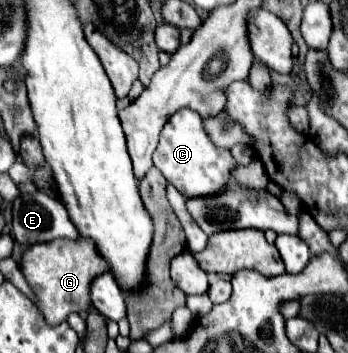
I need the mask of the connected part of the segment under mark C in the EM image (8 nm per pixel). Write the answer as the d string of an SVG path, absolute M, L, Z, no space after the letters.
M182 108L172 114L160 134L160 144L154 152L154 166L164 174L164 178L178 188L184 198L210 198L220 194L234 178L230 170L236 168L236 162L228 150L216 148L202 126L198 112Z

